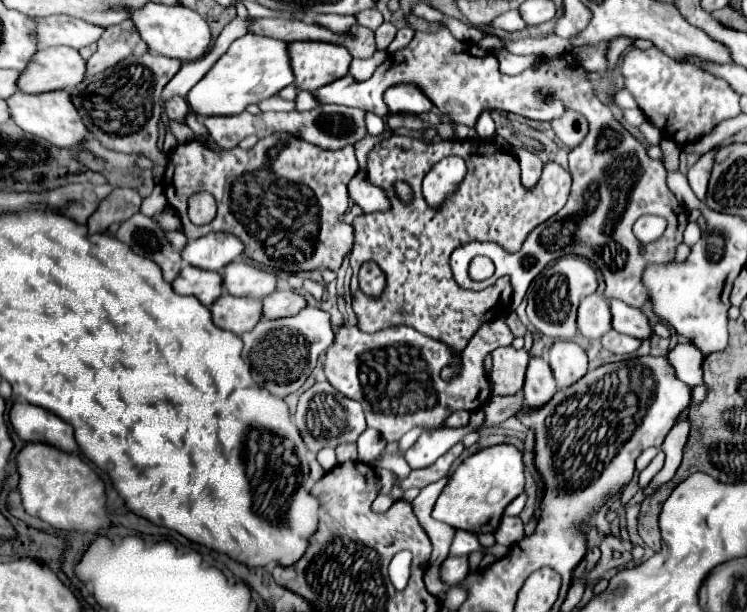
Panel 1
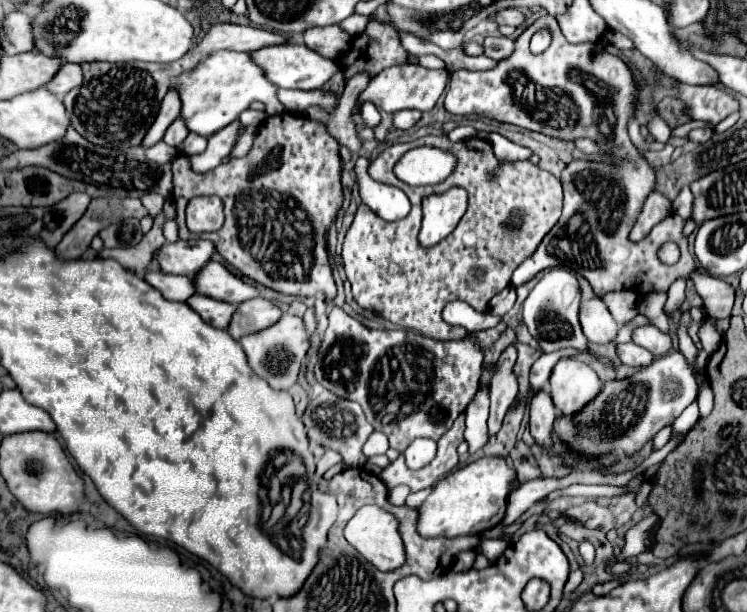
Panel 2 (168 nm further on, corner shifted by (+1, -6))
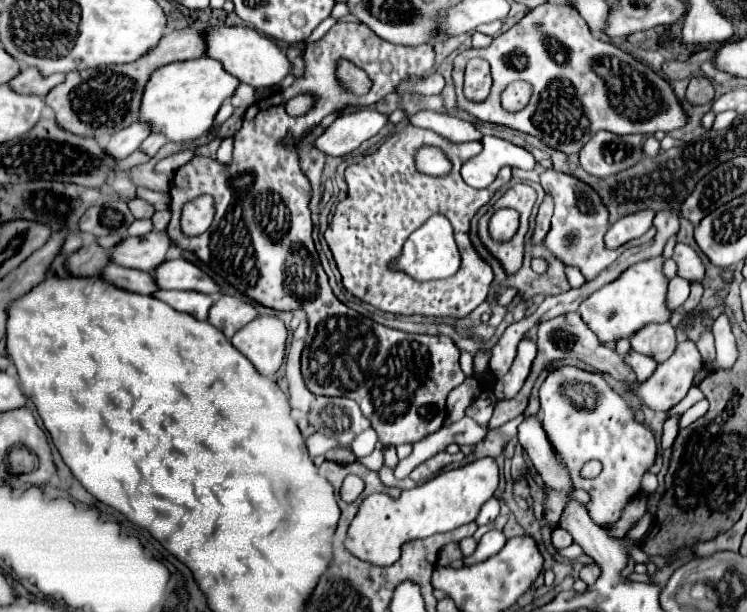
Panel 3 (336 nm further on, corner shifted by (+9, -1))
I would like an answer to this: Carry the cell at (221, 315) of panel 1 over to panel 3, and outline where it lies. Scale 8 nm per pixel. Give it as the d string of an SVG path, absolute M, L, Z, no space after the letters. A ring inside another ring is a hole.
M158 291L154 297L158 297L160 301L168 303L170 307L182 313L190 313L200 321L208 319L208 311L214 305L214 299L210 295L196 291Z

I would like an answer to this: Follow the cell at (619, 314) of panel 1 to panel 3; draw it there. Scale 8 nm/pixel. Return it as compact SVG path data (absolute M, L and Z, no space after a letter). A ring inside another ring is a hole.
M668 321L652 323L652 325L646 325L644 329L638 329L630 337L630 341L634 351L654 357L658 363L666 361L676 349L676 333Z

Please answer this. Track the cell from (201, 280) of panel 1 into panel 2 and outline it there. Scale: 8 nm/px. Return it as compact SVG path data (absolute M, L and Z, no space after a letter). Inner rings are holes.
M146 270L144 280L160 290L160 294L166 300L176 300L176 302L184 302L184 298L194 294L194 280L192 278L184 278L184 276L174 276L174 274L164 274L158 270Z

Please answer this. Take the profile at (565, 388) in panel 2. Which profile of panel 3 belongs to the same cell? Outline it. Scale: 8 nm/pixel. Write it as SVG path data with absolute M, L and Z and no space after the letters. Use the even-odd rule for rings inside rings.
M562 365L548 373L540 387L540 409L544 431L566 461L576 489L586 489L592 501L586 505L590 517L598 525L614 523L622 507L638 493L640 479L656 459L656 441L652 431L634 421L634 415L622 395L616 395L610 385L598 373L584 371L580 367ZM568 387L582 387L578 391L566 391ZM590 459L602 463L602 473L594 479L580 475L582 465Z

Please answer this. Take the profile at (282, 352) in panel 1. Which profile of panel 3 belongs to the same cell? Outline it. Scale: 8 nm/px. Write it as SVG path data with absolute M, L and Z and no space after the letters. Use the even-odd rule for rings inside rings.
M262 315L240 329L232 337L232 345L252 361L260 375L272 377L284 363L286 339L286 325L278 317Z

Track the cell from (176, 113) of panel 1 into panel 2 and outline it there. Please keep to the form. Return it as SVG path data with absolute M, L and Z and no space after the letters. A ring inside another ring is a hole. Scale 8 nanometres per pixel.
M178 118L178 120L174 120L174 122L168 126L168 130L166 130L166 134L164 134L162 140L164 140L168 146L178 148L186 136L188 136L188 130L184 130L184 122L180 122L180 118Z

